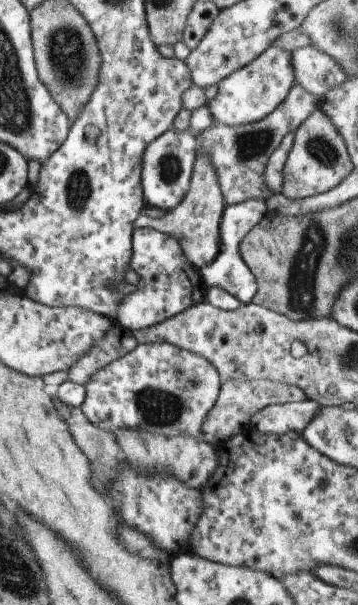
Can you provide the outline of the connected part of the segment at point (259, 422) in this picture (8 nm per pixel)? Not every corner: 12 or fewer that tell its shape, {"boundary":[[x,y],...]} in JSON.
{"boundary":[[318,402],[275,403],[250,424],[264,435],[301,433],[319,412]]}

